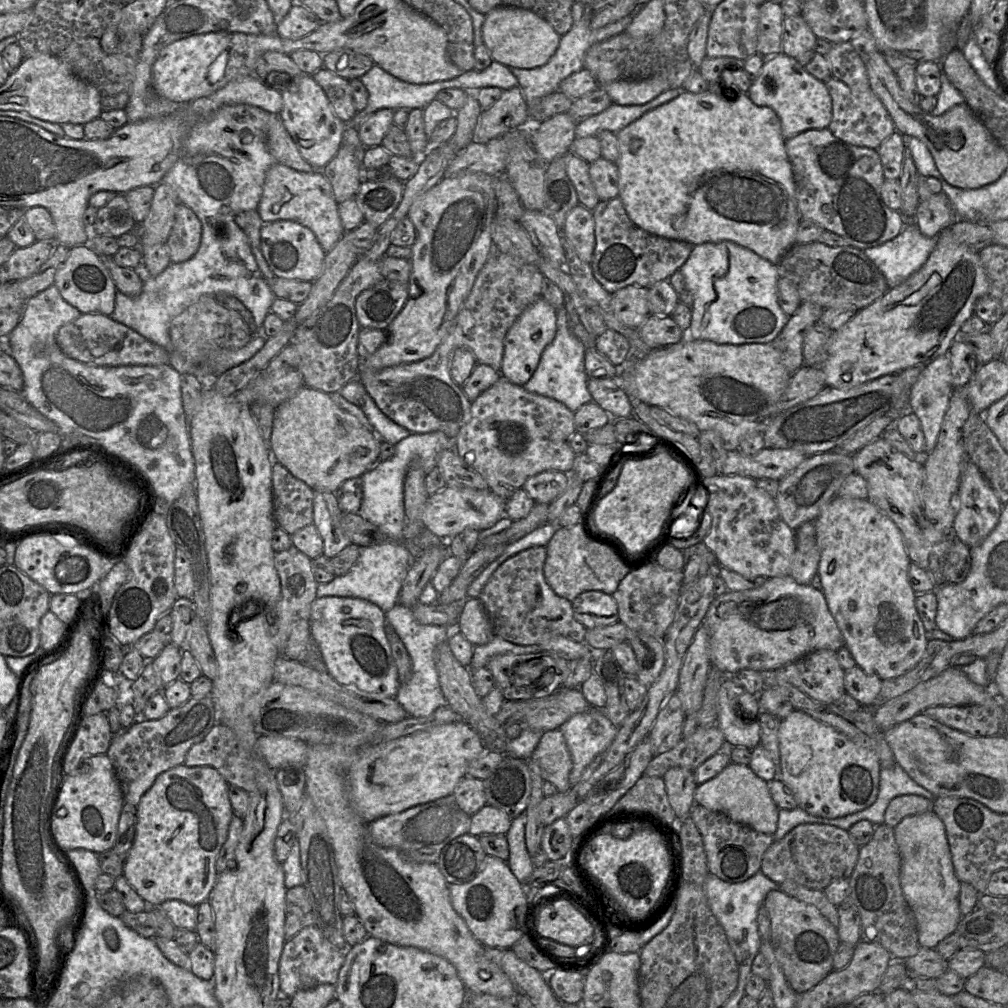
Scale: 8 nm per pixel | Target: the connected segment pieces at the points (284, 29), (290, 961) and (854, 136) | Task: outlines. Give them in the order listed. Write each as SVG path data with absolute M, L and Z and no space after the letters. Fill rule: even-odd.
M294 2L288 14L276 25L279 36L300 39L314 31L321 24L317 15L300 3Z
M316 926L299 931L284 944L279 962L280 991L291 998L298 991L311 989L321 984L336 985L341 967L345 962L347 949L339 949L324 938Z
M834 77L824 83L832 100L832 119L828 129L835 137L850 145L877 150L886 138L896 132L887 110L871 89L853 91Z

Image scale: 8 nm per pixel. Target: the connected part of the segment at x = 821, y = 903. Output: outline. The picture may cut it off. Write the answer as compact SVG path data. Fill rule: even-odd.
M791 880L782 882L778 888L799 901L815 906L834 927L839 925L837 907L827 899L823 890L809 889Z

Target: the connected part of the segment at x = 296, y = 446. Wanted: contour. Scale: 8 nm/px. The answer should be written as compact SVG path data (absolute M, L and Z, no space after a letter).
M304 385L292 397L276 407L271 439L269 442L269 450L274 461L282 464L295 478L303 481L308 487L310 487L313 492L333 493L344 481L354 477L361 477L362 474L364 474L368 469L373 467L378 462L381 442L382 440L374 431L367 430L355 417L339 408L333 401L330 394Z

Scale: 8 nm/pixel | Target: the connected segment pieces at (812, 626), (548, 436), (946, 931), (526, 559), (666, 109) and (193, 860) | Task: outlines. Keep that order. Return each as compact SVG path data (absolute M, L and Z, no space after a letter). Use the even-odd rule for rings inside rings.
M790 575L767 579L757 588L717 596L709 606L704 624L709 631L709 658L712 667L723 674L735 675L741 670L766 671L781 668L816 650L838 651L844 638L828 609L821 590L800 584Z
M500 376L498 381L471 402L470 420L462 426L453 440L453 446L464 462L476 470L485 479L488 489L505 501L525 481L544 471L560 471L573 474L576 454L571 449L568 439L575 432L574 412L564 404L552 398L526 391Z
M931 810L907 816L893 829L901 858L901 890L915 916L918 944L922 948L935 949L944 938L955 932L962 918L959 910L960 881L954 871L944 823Z
M535 546L523 550L503 562L492 574L479 600L492 623L495 635L518 645L539 645L555 636L583 643L587 629L578 622L572 604L558 596L544 578L546 548Z
M683 90L680 95L678 95L676 98L673 100L662 104L653 110L650 110L649 112L643 114L639 119L636 121L632 122L622 130L620 130L617 134L617 140L618 140L618 149L619 149L619 158L616 163L617 168L618 168L618 188L619 188L619 198L622 201L624 208L627 212L627 215L629 218L641 229L645 230L648 233L661 236L664 238L669 238L669 239L674 239L674 240L681 240L681 241L686 241L694 246L702 244L702 243L718 243L722 241L731 241L734 242L738 245L741 245L745 248L748 248L755 252L757 255L762 257L763 259L771 262L772 264L777 264L780 259L783 257L783 255L793 246L796 244L796 233L798 230L798 226L802 220L802 217L800 215L800 211L798 208L798 203L797 203L797 198L796 198L796 185L794 181L794 174L792 170L791 163L788 159L788 155L786 152L786 140L782 134L781 130L781 122L780 119L777 115L777 113L770 107L767 106L758 106L755 105L751 99L749 98L747 93L741 93L740 91L732 91L736 95L735 100L727 100L724 99L720 96L717 96L709 91L699 93L699 94L694 94L690 93L688 91Z
M181 764L159 774L153 785L141 797L136 811L135 836L133 844L124 861L123 876L149 906L160 906L167 900L181 900L191 906L198 906L204 901L209 900L219 875L216 871L217 857L222 845L227 839L228 828L234 815L229 800L228 788L229 784L214 768L208 766L187 767Z

